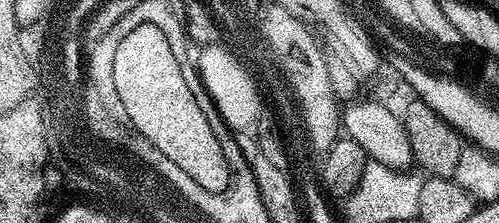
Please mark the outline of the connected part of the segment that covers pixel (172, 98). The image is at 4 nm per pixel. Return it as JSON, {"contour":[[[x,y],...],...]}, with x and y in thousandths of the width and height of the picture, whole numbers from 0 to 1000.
{"contour":[[[283,108],[238,184],[230,233],[228,372],[232,457],[263,556],[265,583],[293,623],[337,717],[395,812],[411,852],[451,857],[459,843],[455,717],[431,632],[431,596],[391,471],[387,390],[363,327],[363,278],[337,175],[311,112]]]}

